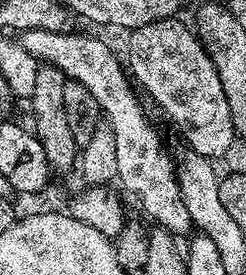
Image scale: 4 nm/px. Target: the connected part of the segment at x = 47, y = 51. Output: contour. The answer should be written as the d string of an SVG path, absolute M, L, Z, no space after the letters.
M34 29L19 32L18 42L41 64L57 67L71 82L86 85L86 89L94 93L94 101L98 101L103 118L112 126L114 133L114 143L118 149L119 182L124 182L125 189L144 206L145 213L158 222L155 224L177 237L183 237L194 226L180 192L174 159L172 161L164 152L164 143L155 125L140 108L121 56L119 59L102 40L92 35L68 34Z

